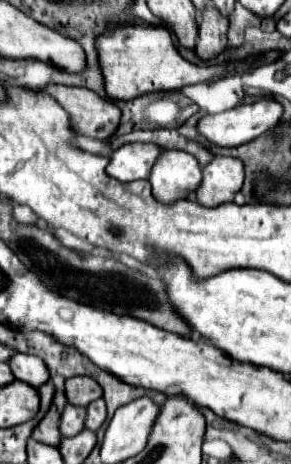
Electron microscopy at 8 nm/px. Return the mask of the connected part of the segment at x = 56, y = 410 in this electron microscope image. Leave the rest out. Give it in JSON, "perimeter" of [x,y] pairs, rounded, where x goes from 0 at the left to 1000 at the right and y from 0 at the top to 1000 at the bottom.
{"perimeter":[[[189,838],[182,869],[175,869],[168,886],[162,886],[155,899],[134,907],[134,916],[113,925],[113,946],[196,963],[196,955],[210,950],[210,933],[196,929],[196,903],[210,899],[210,877],[223,877],[223,869],[230,869],[223,843]]]}

